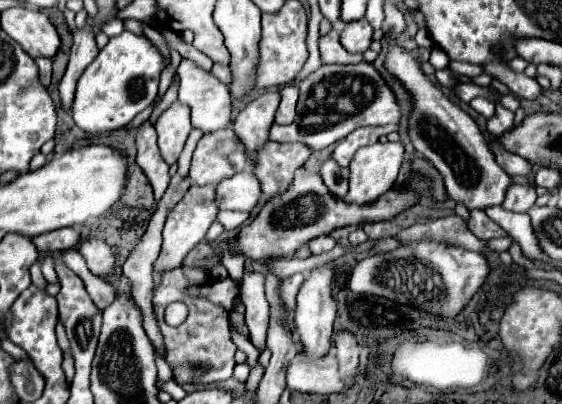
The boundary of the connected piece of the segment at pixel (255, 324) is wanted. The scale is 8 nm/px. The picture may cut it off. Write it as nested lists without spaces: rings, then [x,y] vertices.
[[[247,273],[241,285],[241,299],[245,303],[245,323],[249,329],[251,343],[261,353],[265,349],[267,329],[269,329],[269,301],[265,297],[265,275],[263,273]]]

